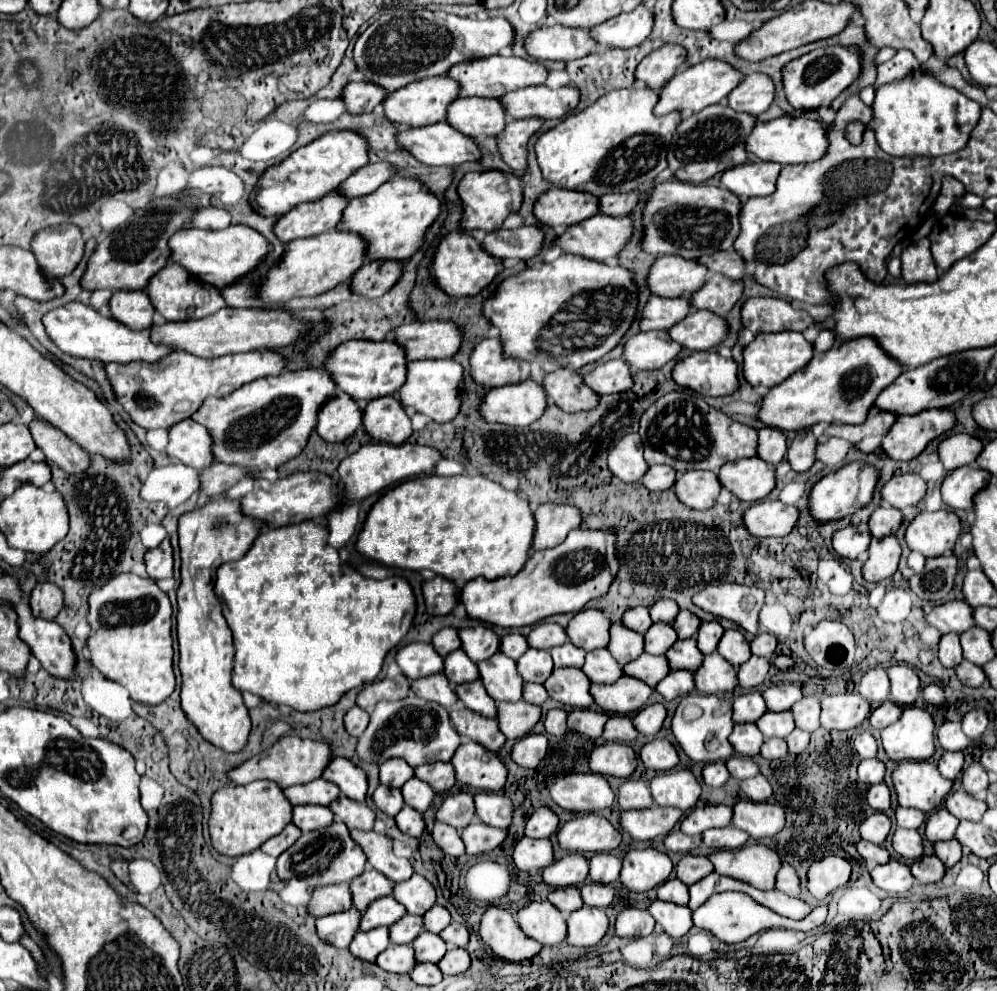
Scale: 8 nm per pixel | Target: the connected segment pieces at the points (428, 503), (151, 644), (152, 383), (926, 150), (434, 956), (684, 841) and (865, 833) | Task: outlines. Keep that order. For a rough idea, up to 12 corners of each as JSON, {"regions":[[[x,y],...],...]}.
{"regions":[[[418,476],[356,550],[458,586],[532,554],[526,498],[486,476]],[[152,578],[94,590],[86,646],[136,702],[176,688],[172,604]],[[176,350],[106,364],[118,402],[146,428],[190,418],[208,396],[276,376],[286,358],[212,360]],[[918,70],[876,88],[892,156],[962,150],[978,102]],[[432,932],[412,942],[418,962],[440,962],[448,944]],[[680,830],[666,834],[664,846],[688,854],[702,844],[700,836]],[[884,812],[868,816],[860,824],[860,836],[884,844],[890,818]]]}

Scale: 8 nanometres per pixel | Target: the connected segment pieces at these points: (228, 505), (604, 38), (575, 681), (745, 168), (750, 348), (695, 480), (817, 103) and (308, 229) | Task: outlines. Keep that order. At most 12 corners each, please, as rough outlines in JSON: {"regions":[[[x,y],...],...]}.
{"regions":[[[220,496],[178,520],[182,710],[244,748],[248,708],[216,570],[264,530]],[[646,6],[594,26],[600,44],[632,48],[654,26]],[[554,668],[550,698],[572,708],[594,704],[584,670]],[[746,162],[722,174],[722,186],[740,198],[776,190],[782,166]],[[802,332],[758,334],[744,348],[744,378],[772,388],[804,368]],[[714,472],[678,476],[678,500],[696,510],[714,506],[722,486]],[[826,46],[782,70],[798,110],[830,106],[860,76],[856,46]],[[340,190],[280,216],[282,242],[336,230],[350,200]]]}

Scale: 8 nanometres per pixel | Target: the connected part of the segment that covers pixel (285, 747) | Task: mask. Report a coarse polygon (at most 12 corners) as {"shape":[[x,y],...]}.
{"shape":[[284,736],[230,770],[232,784],[280,788],[320,778],[326,742]]}

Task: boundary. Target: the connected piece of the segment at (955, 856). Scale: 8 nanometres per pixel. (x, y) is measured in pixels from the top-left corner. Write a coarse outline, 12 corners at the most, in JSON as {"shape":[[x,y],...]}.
{"shape":[[954,838],[934,844],[934,854],[950,868],[962,858]]}

